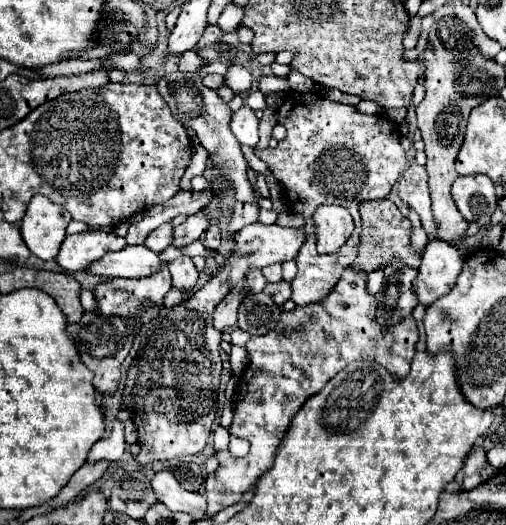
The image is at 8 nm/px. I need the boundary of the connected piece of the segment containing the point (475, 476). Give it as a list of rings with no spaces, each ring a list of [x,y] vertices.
[[[472,447],[468,457],[464,459],[464,483],[462,487],[464,489],[472,489],[472,487],[478,487],[482,483],[482,471],[488,467],[488,457],[486,457],[486,451],[484,447]]]

